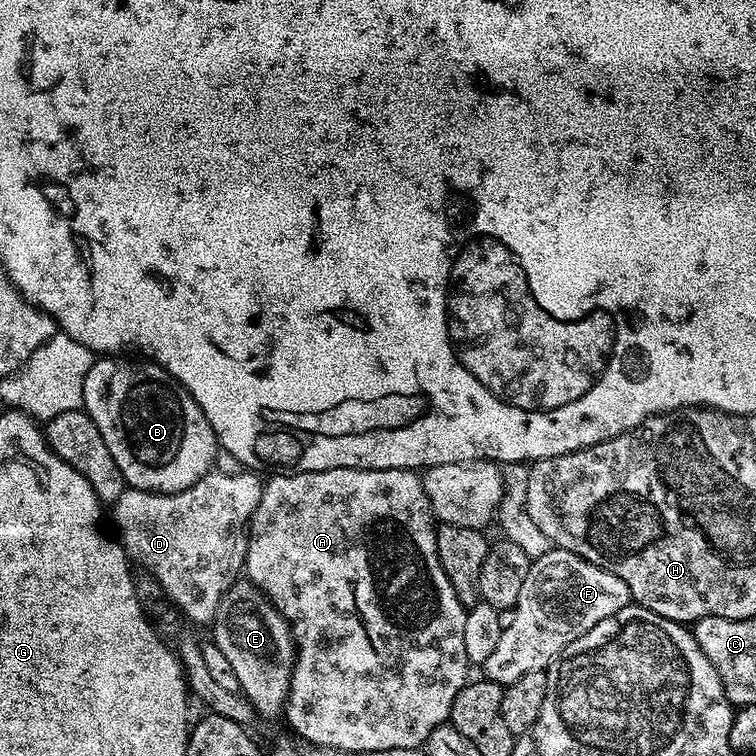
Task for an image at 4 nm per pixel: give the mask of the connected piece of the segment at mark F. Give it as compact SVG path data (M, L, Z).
M553 546L549 552L532 562L526 574L526 582L522 582L522 594L518 594L515 621L504 629L502 638L498 638L498 647L494 649L494 654L486 658L482 666L483 675L496 684L507 686L518 682L522 674L543 672L570 642L582 638L582 634L586 634L586 630L594 630L594 626L602 622L602 618L610 618L610 614L618 614L618 610L631 603L633 603L632 595L626 582L622 582L622 578L590 562L580 560L578 554L570 550Z

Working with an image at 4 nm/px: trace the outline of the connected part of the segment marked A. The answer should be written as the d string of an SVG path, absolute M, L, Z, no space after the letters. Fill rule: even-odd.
M335 468L334 470L322 470L321 472L297 472L291 474L280 474L273 480L263 481L264 489L258 506L252 512L251 521L246 529L248 533L248 558L246 561L246 576L259 591L268 597L269 602L274 605L280 613L288 619L288 625L292 628L292 639L296 641L296 661L292 667L290 678L290 690L288 691L288 703L286 705L286 717L288 724L301 736L301 741L317 744L323 748L337 748L342 754L348 752L364 752L370 754L374 750L398 750L399 748L419 748L424 746L430 734L436 727L443 725L452 715L454 698L463 690L465 684L469 683L470 665L466 658L466 618L468 613L462 602L458 602L458 594L454 594L454 586L450 586L450 578L446 578L446 570L442 570L442 562L438 558L438 546L436 545L436 529L432 509L428 506L426 490L423 479L411 468Z

